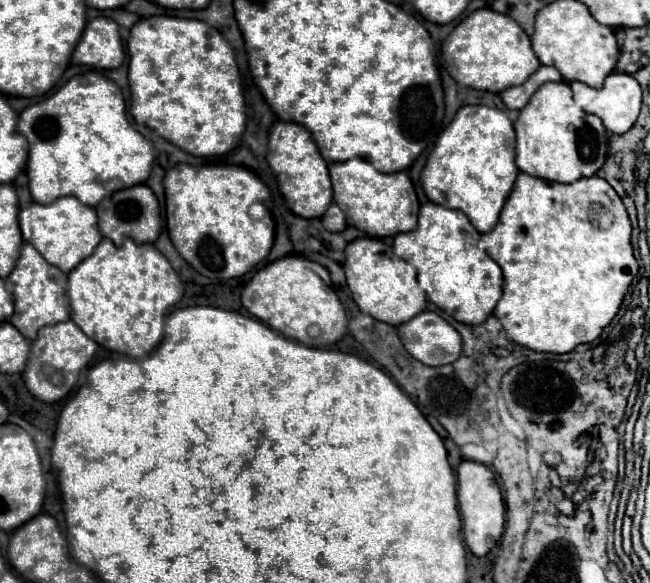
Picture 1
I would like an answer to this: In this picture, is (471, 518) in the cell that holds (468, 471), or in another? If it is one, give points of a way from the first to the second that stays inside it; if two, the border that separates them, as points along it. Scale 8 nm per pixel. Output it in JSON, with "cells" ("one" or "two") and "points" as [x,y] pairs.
{"cells":"one","points":[[468,495]]}

